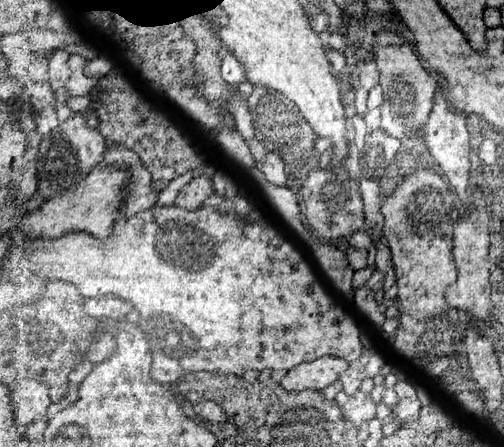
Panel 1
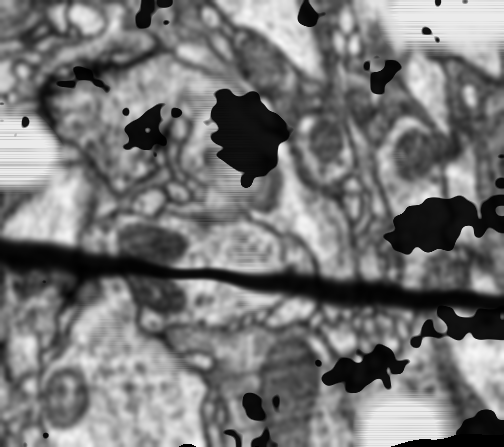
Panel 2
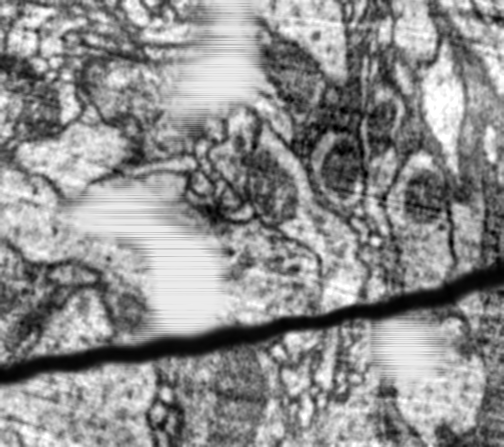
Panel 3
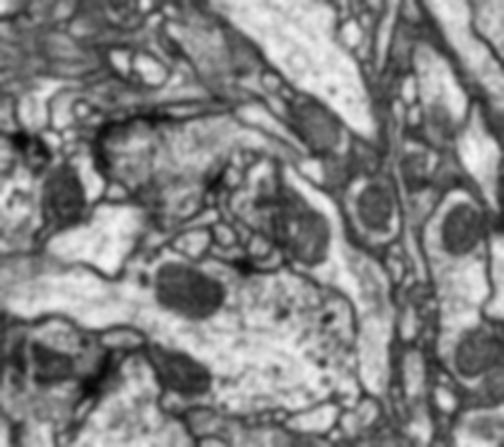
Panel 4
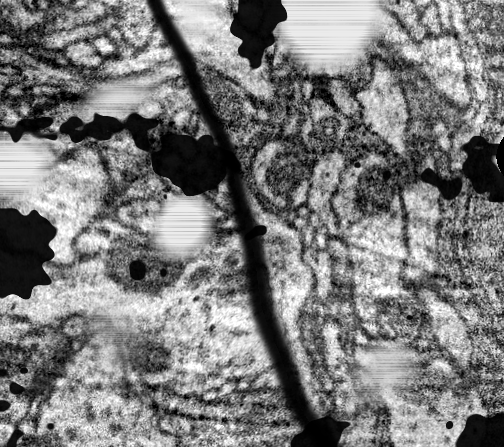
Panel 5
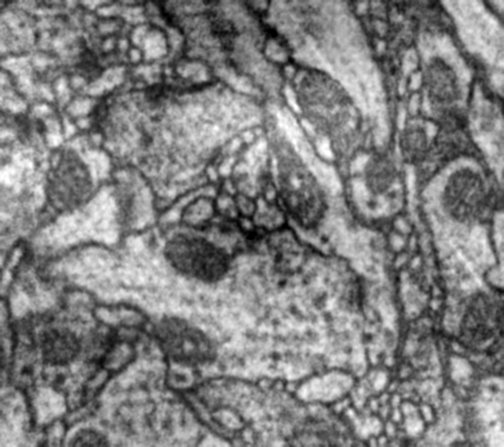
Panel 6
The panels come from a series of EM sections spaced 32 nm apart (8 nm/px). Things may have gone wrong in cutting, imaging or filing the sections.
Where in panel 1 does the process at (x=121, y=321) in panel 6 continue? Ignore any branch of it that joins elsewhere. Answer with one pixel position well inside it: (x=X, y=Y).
(x=102, y=307)

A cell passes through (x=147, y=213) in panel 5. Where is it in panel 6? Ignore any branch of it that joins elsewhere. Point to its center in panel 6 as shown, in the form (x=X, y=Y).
(x=199, y=212)

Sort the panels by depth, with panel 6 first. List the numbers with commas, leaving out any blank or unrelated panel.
6, 1, 2, 4, 3, 5

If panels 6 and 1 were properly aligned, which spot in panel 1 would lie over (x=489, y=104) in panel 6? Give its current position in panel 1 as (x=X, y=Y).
(x=451, y=118)

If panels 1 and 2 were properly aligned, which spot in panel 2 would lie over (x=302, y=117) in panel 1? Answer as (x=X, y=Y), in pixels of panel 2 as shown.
(x=287, y=62)

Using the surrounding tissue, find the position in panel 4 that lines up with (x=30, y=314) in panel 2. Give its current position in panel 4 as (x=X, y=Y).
(x=48, y=403)

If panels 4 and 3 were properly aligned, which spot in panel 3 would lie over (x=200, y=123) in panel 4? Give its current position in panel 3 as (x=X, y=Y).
(x=176, y=67)

